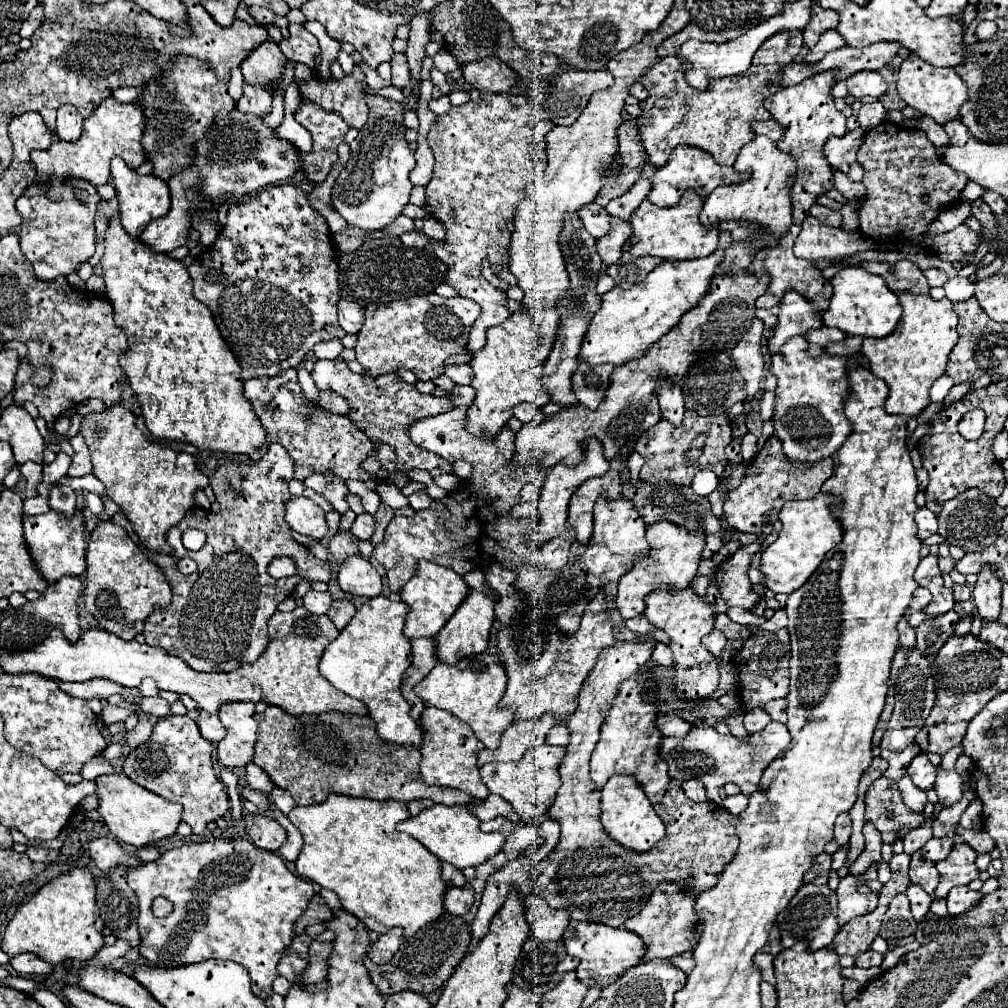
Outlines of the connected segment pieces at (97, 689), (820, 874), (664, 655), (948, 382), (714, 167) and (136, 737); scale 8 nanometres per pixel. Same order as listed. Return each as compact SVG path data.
M88 679L82 683L64 683L64 681L56 681L58 687L62 691L68 691L74 697L84 697L84 699L106 699L114 693L124 693L126 689L114 681L108 679Z
M820 853L814 859L814 865L804 873L804 883L814 883L814 885L826 885L828 883L828 871L830 871L832 857L828 853Z
M658 642L656 645L657 646L651 655L651 659L666 667L674 666L674 659L672 659L671 649L661 642Z
M944 373L944 375L932 385L932 391L930 391L932 401L942 401L942 399L948 395L948 391L952 389L952 385L954 385L952 377L950 377L948 373Z
M678 145L670 157L668 157L668 163L664 167L660 167L652 177L650 177L650 183L652 183L652 189L648 193L648 199L658 205L658 207L672 207L680 201L682 193L686 189L694 189L698 191L702 197L710 195L710 191L714 191L716 187L722 187L722 185L732 185L732 183L740 183L742 179L748 179L748 173L740 173L736 171L734 167L724 167L724 165L718 165L714 161L714 157L710 153L706 153L704 149L698 149L698 147L686 147L686 145Z
M142 715L142 717L138 719L138 725L124 735L124 737L126 737L126 747L122 749L122 755L124 755L124 757L126 757L134 747L138 747L144 739L150 737L150 727L152 727L150 717L148 717L148 715Z

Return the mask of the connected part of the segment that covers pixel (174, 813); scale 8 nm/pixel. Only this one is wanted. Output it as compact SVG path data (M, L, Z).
M122 773L112 775L100 775L96 779L98 795L100 795L100 807L98 813L112 831L112 835L132 847L144 847L154 841L172 837L178 829L178 823L182 821L180 811L182 805L178 801L166 801L160 795L154 795L152 791L146 791L144 787L138 787L134 781L126 779Z

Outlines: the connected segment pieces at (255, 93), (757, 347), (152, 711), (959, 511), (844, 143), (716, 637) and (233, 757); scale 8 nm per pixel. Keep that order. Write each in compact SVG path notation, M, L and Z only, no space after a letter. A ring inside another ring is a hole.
M244 83L244 95L238 99L238 105L236 107L242 113L264 117L272 109L272 95L266 89L250 87L248 83Z
M760 319L752 321L752 327L746 331L746 335L738 341L738 345L732 349L732 359L734 365L738 367L740 375L744 377L746 385L746 401L754 399L754 395L760 391L760 381L764 375L764 353L762 353L762 331L764 325Z
M140 697L136 701L136 705L132 707L132 711L144 711L148 715L154 715L154 717L166 717L170 715L170 703L164 701L162 697Z
M964 491L962 495L958 495L958 499L950 499L942 505L942 513L938 515L940 521L938 533L946 537L950 545L960 545L970 553L990 545L998 537L998 527L1004 515L1006 515L1004 509L998 507L996 501L990 499L988 495L982 495L982 491ZM988 519L990 523L986 523Z
M848 131L848 135L838 139L828 139L824 145L824 157L834 171L842 171L850 181L862 181L864 169L856 161L856 151L862 145L864 131Z
M712 631L706 639L702 639L702 645L716 657L716 659L720 659L720 655L722 655L722 651L724 651L724 645L726 645L726 637L724 637L724 633L722 631Z
M226 703L220 709L220 721L226 727L226 737L216 745L218 761L234 771L252 763L258 723L252 703Z

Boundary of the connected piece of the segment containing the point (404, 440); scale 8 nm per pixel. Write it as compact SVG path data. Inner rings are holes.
M338 357L338 359L324 359L324 361L316 361L314 369L312 369L312 377L316 381L316 387L320 391L332 389L336 393L340 393L342 397L348 399L352 411L350 411L350 419L354 419L354 423L358 423L358 427L362 427L362 431L366 431L366 435L372 439L374 445L380 443L388 443L394 453L396 453L396 463L400 471L406 469L442 469L444 473L452 471L450 461L438 457L432 451L426 451L422 447L418 447L416 443L412 443L412 439L408 437L408 429L414 421L422 419L422 417L432 417L432 415L440 415L446 413L450 409L454 409L450 397L434 397L434 395L422 395L414 385L404 383L398 375L394 373L386 373L386 375L378 375L378 377L362 377L350 371L348 363Z

